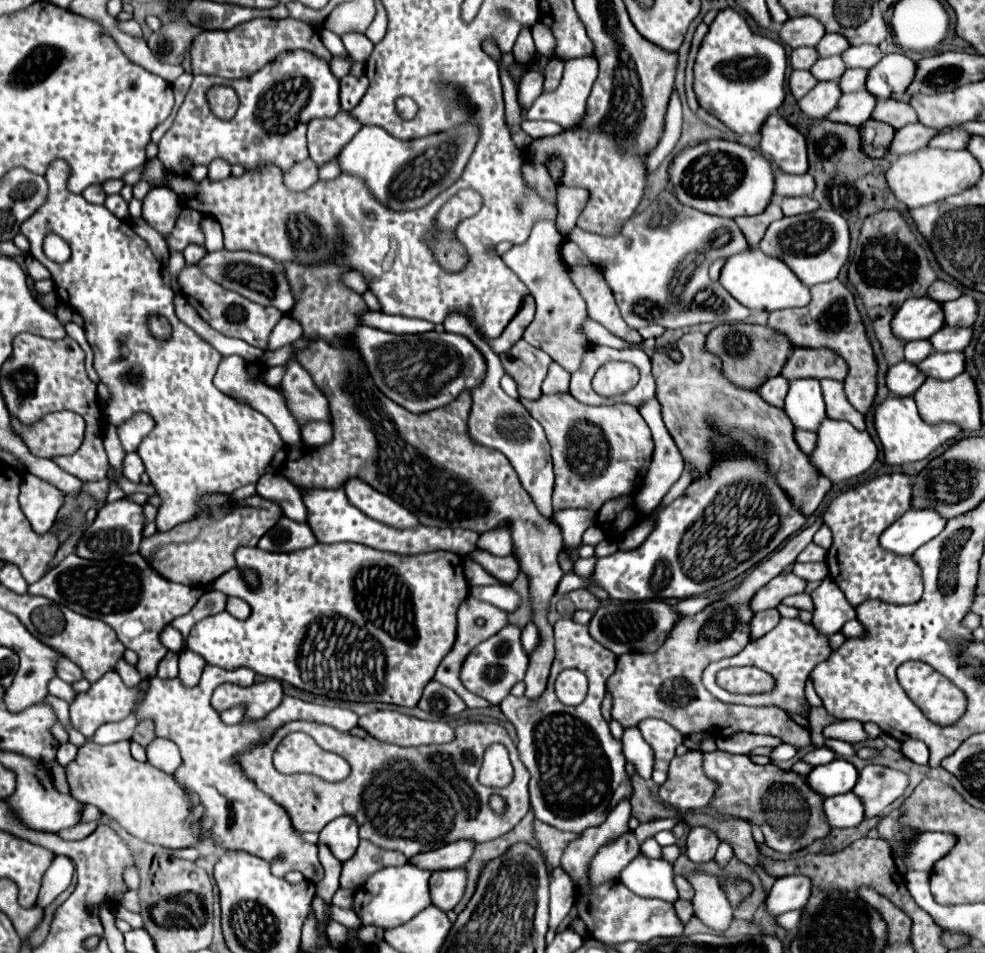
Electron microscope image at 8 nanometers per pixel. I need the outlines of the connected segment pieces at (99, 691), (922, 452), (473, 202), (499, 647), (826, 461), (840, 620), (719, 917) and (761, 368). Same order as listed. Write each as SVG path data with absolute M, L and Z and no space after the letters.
M111 670L101 680L91 684L89 692L77 694L75 702L69 706L71 724L89 740L89 738L93 738L93 734L99 726L103 726L107 722L119 722L125 716L129 716L129 712L137 706L137 694L139 694L139 688L125 688L119 674L115 674L115 670Z
M889 396L883 404L879 404L875 410L875 428L877 428L877 434L885 448L885 462L891 466L923 460L931 452L935 452L939 446L943 446L945 442L949 442L961 434L961 428L957 424L949 424L949 422L927 424L927 422L923 422L917 412L917 404L915 404L913 396L907 396L907 398Z
M459 190L435 216L433 228L425 234L425 240L445 272L461 272L467 262L469 254L455 238L455 228L461 220L477 214L481 210L481 196L475 190Z
M509 624L469 652L459 670L459 680L469 692L489 700L491 704L499 704L505 696L509 696L511 688L525 678L527 666L529 666L529 656L521 646L521 628Z
M827 418L819 426L817 434L819 434L819 440L817 440L815 452L811 454L811 460L819 468L819 472L823 472L823 476L831 478L831 482L841 482L841 480L859 476L877 460L877 452L879 450L875 446L873 438L869 436L869 432L861 432L861 430L853 428L845 420Z
M831 578L823 580L811 594L813 606L817 612L813 612L813 626L831 636L835 632L841 632L843 624L857 618L855 606L851 606L837 584L833 584Z
M695 870L689 874L687 880L695 890L695 916L699 916L701 922L711 930L727 930L733 922L733 908L725 892L719 888L717 878L705 874L703 870Z
M721 324L707 336L707 350L715 352L723 360L725 376L743 386L743 388L759 388L763 380L781 374L793 344L789 338L769 326L755 326L755 324Z

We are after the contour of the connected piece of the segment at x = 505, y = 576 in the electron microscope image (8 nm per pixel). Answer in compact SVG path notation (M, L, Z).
M473 552L471 554L487 572L491 572L493 578L505 582L505 584L513 584L517 574L519 574L519 564L513 556L507 556L507 558L497 558L497 556L491 556L487 552Z

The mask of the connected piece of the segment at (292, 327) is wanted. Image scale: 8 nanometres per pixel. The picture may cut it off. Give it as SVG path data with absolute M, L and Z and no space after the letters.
M283 316L283 318L279 320L279 324L275 326L271 338L269 338L267 350L271 350L271 352L273 352L273 350L279 350L279 348L283 348L283 346L287 346L287 344L293 344L293 342L299 340L299 338L301 338L301 326L299 326L299 322Z

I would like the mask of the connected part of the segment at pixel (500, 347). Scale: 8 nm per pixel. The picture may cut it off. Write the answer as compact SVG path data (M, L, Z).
M527 296L527 300L523 302L523 310L517 312L517 316L507 324L507 328L503 330L501 338L495 338L495 340L487 340L483 338L497 354L503 354L505 350L509 350L513 344L517 344L525 332L525 328L531 324L533 320L533 314L535 314L535 300L533 296Z

